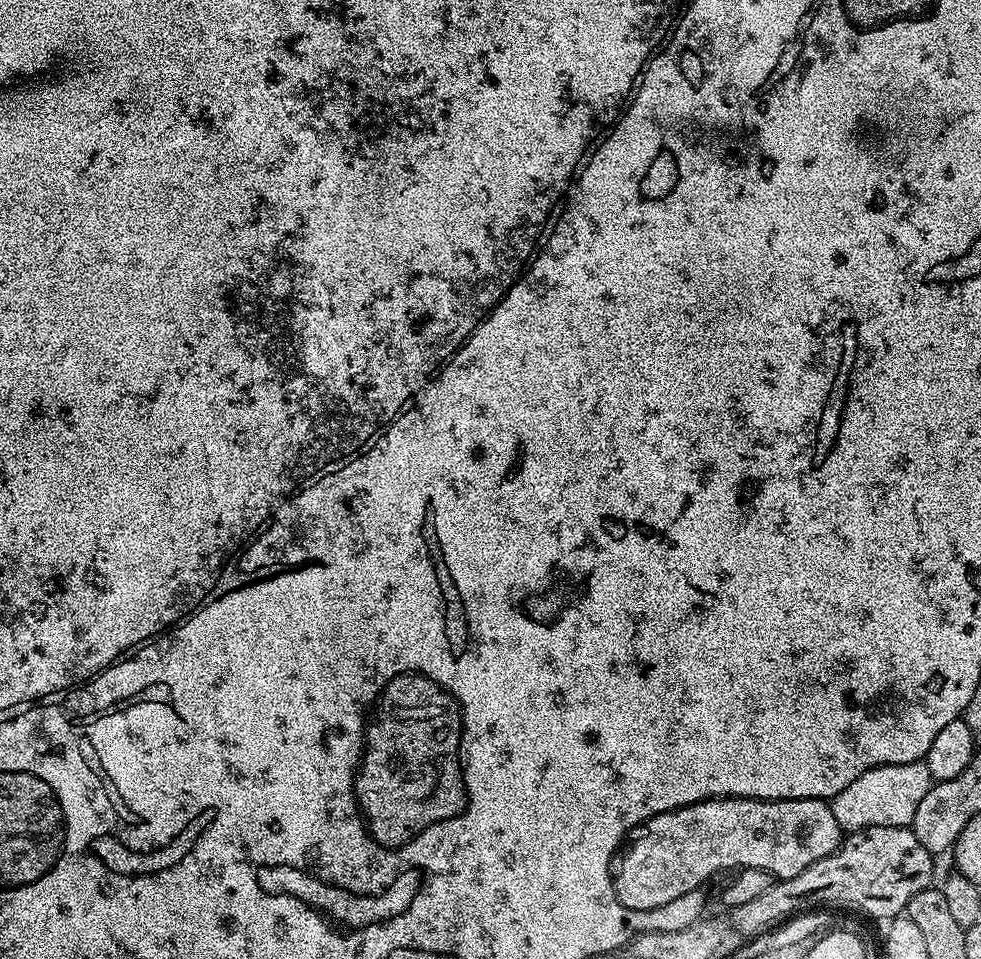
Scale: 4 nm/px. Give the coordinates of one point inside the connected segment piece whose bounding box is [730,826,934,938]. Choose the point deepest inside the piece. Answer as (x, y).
(877, 871)

